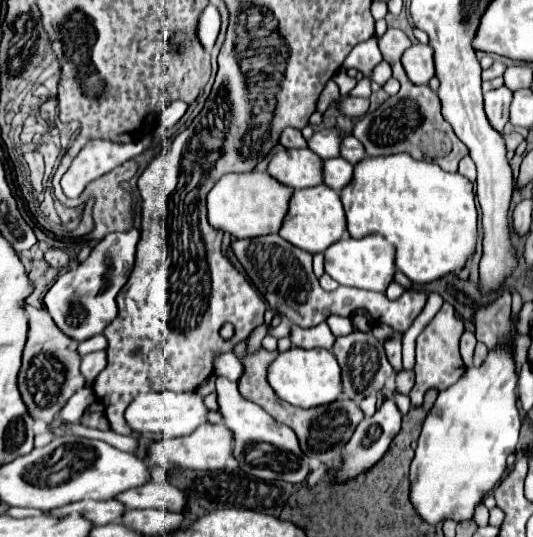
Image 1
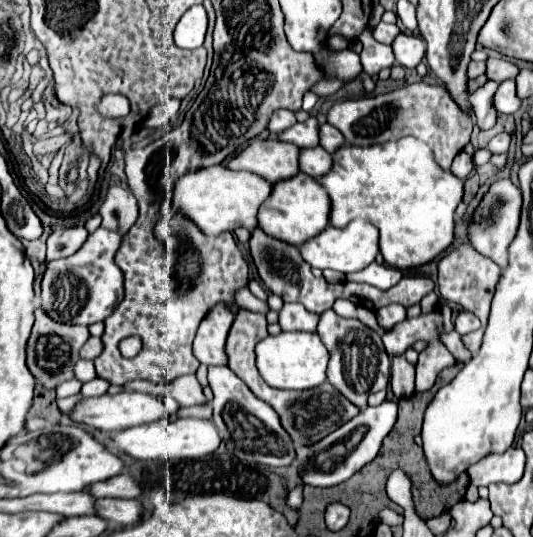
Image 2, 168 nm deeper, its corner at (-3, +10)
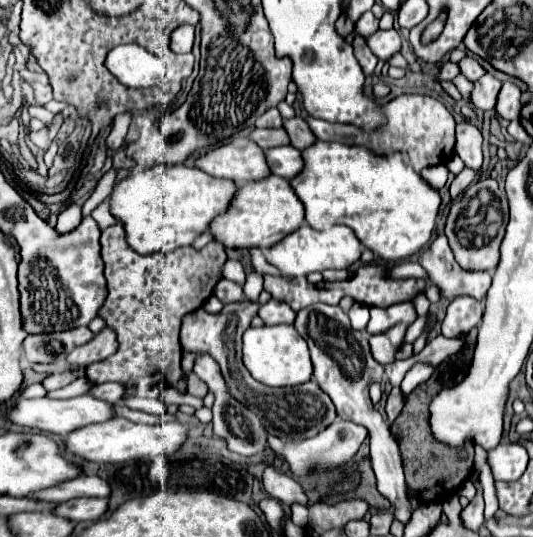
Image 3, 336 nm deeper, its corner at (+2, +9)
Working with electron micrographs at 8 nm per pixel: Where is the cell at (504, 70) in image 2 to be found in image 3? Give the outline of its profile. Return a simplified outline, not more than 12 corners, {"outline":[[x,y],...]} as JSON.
{"outline":[[472,57],[462,59],[462,75],[470,81],[478,81],[486,75],[484,69]]}

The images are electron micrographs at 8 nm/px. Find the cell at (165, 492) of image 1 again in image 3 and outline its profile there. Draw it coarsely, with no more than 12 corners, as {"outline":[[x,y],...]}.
{"outline":[[82,475],[30,497],[68,501],[74,497],[110,497],[102,477]]}

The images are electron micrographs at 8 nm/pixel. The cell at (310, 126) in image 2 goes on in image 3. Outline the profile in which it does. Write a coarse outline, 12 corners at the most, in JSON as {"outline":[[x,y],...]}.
{"outline":[[254,129],[252,141],[262,149],[290,145],[286,129]]}

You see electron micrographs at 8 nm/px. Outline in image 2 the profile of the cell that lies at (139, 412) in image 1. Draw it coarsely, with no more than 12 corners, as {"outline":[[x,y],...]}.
{"outline":[[127,390],[83,398],[65,416],[103,432],[177,414],[171,396]]}

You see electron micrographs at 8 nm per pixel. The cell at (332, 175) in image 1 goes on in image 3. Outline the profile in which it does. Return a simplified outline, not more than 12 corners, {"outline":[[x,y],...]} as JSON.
{"outline":[[292,145],[268,149],[272,173],[294,179],[304,167]]}

